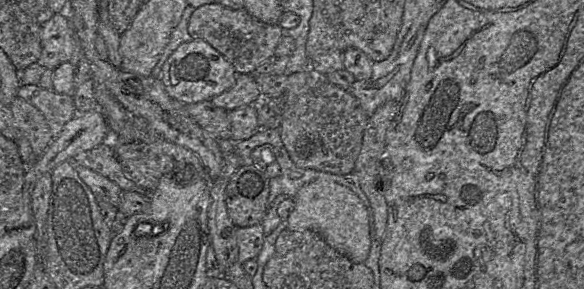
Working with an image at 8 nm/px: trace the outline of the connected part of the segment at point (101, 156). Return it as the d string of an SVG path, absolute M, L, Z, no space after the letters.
M109 141L76 154L70 161L73 165L87 167L116 183L122 191L149 192L137 186L124 172Z

